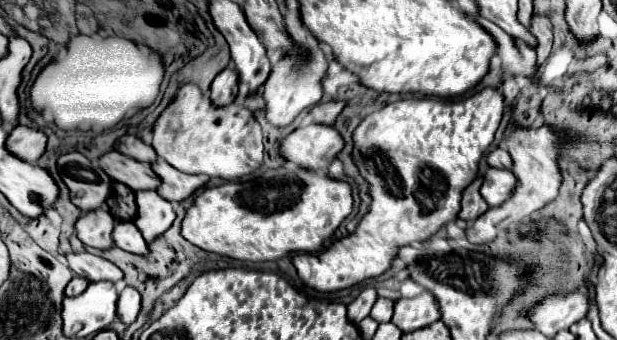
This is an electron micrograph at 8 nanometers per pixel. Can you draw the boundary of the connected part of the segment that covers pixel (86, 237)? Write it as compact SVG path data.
M98 208L98 210L84 212L76 222L78 238L88 246L110 246L114 244L112 240L114 222L116 220L114 216L110 216L110 210Z

